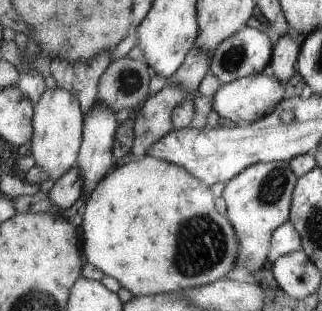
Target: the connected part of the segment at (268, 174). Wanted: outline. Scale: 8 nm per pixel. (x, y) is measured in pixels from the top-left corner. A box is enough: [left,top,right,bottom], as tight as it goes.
[222,162,298,274]

